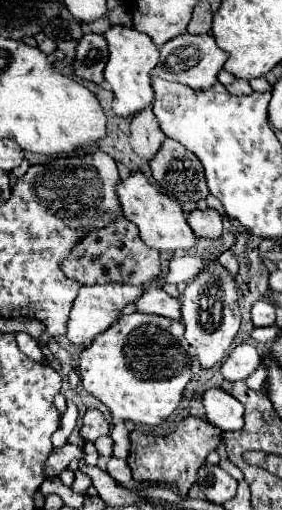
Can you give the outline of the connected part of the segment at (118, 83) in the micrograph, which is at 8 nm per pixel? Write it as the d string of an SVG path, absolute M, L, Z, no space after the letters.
M111 26L105 32L105 38L109 42L109 60L105 66L105 80L111 84L113 90L113 112L123 118L133 118L153 102L153 88L149 72L159 62L159 50L145 36L143 32L135 28L123 28L123 26Z

